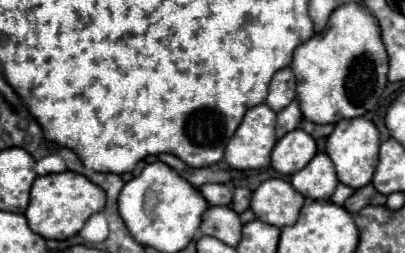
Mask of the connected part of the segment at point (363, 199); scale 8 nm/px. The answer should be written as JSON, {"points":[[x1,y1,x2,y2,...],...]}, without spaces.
{"points":[[366,185,356,189,354,195,346,199,344,209,348,209,350,213,358,213,360,209,364,209,364,205,384,205,384,203,386,203,386,197,380,195,372,185]]}

